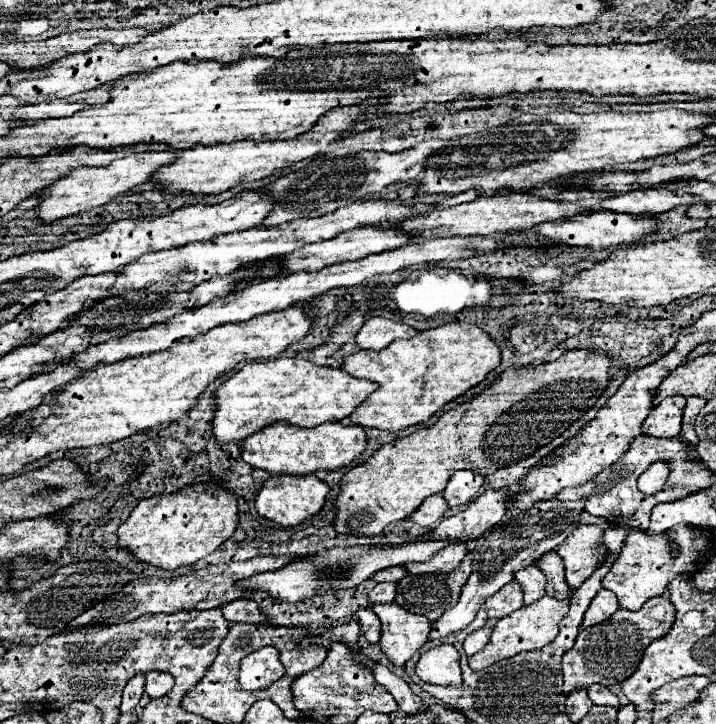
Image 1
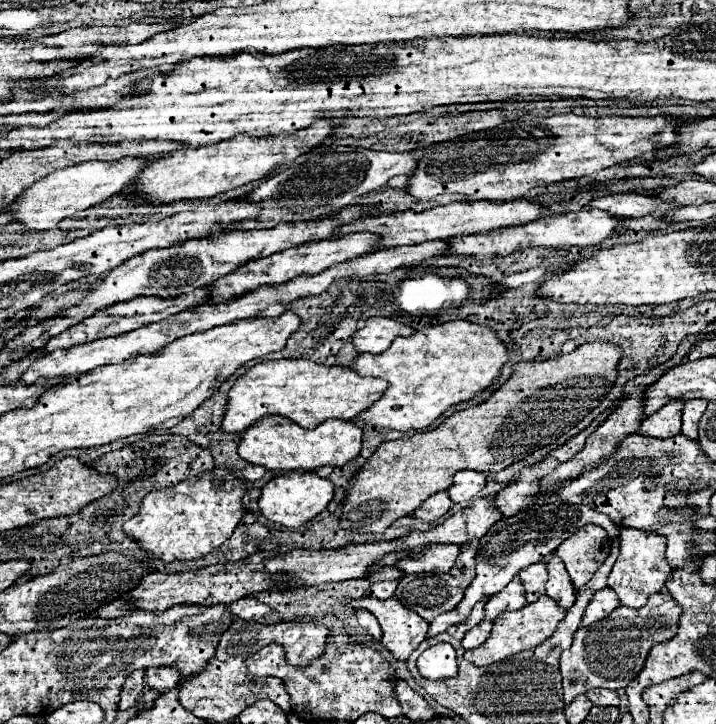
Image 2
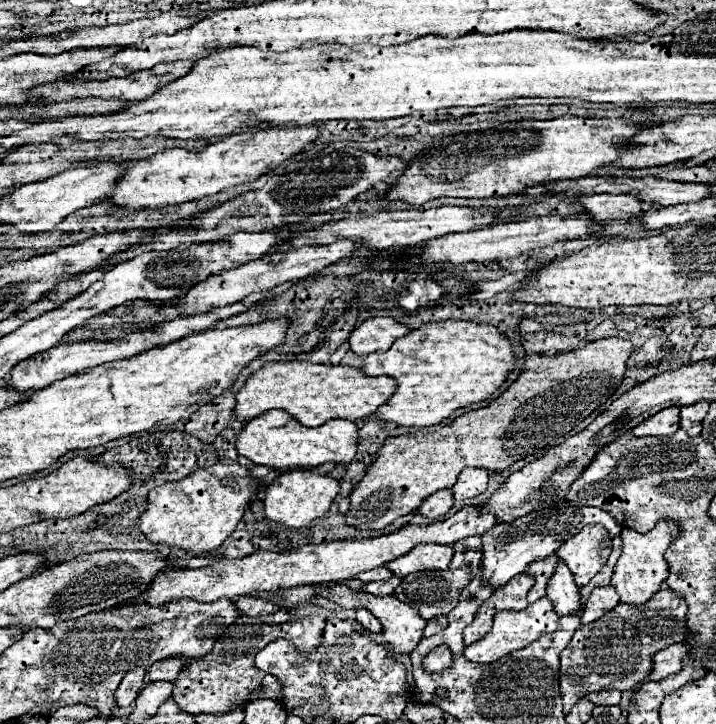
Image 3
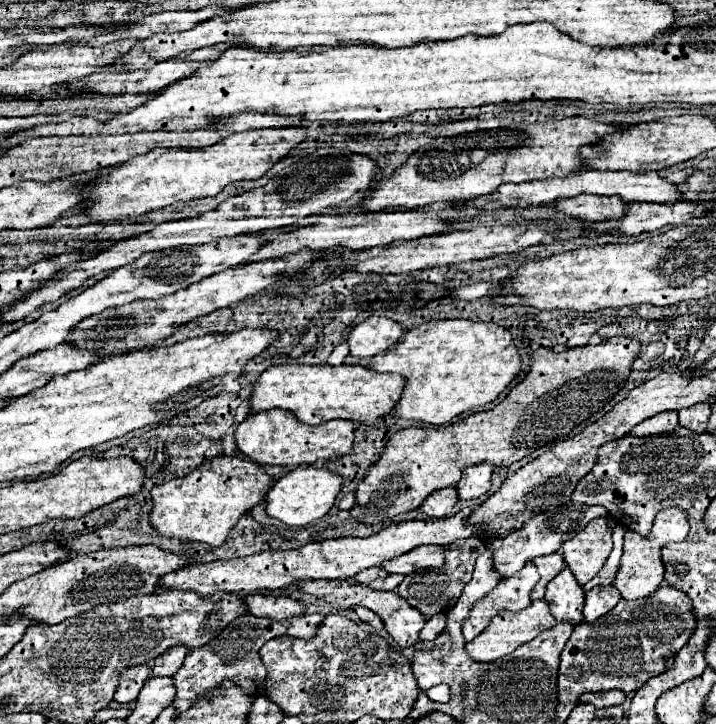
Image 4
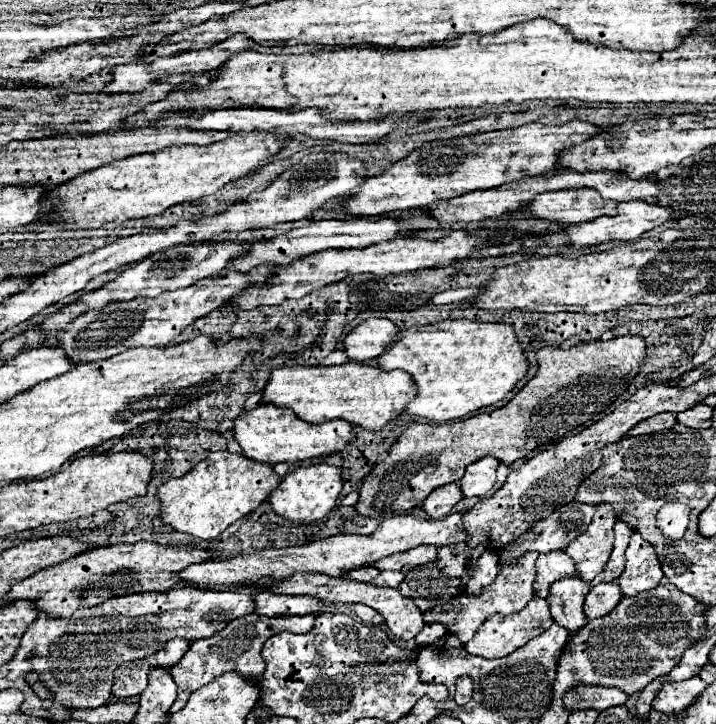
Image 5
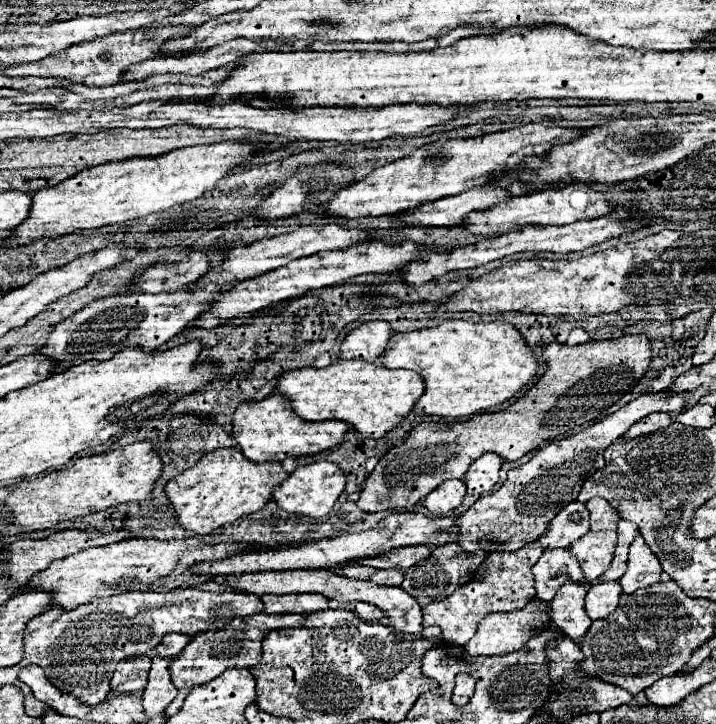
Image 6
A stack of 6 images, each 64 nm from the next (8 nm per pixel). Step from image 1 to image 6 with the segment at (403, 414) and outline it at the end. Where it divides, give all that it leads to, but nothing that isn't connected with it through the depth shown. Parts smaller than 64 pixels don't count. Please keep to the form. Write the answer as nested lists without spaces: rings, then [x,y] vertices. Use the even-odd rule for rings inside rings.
[[[444,320],[436,328],[424,328],[416,332],[394,334],[384,352],[386,368],[410,368],[424,378],[426,392],[414,406],[414,410],[424,414],[436,414],[444,420],[460,420],[468,418],[480,410],[488,410],[504,404],[514,398],[538,372],[538,360],[534,358],[530,346],[522,338],[522,334],[504,320],[496,322],[468,322],[468,320]]]

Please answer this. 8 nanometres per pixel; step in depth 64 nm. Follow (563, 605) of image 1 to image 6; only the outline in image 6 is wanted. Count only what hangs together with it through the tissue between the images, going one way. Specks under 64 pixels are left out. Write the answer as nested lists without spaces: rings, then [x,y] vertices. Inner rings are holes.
[[[532,600],[528,606],[514,610],[514,612],[504,612],[504,614],[490,614],[486,616],[474,634],[474,638],[464,646],[470,656],[494,656],[494,654],[508,654],[518,648],[522,648],[532,636],[540,634],[542,630],[548,628],[548,610],[542,606],[540,600]]]

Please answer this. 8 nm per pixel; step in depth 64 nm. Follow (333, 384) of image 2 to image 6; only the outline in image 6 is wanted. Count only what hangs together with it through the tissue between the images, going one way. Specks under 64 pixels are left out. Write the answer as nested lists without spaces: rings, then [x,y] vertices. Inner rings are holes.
[[[336,360],[326,368],[298,368],[280,376],[280,382],[274,392],[280,392],[290,398],[294,412],[310,422],[322,420],[342,420],[348,422],[360,438],[384,438],[390,430],[394,430],[414,408],[416,400],[424,394],[424,380],[412,370],[388,370],[384,366],[362,362],[362,360]]]

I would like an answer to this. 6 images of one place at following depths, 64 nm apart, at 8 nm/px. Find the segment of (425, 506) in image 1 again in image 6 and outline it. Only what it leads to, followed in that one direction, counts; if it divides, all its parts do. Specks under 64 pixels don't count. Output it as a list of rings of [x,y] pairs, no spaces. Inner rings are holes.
[[[446,480],[424,498],[424,506],[432,514],[446,516],[448,512],[456,510],[464,502],[464,494],[466,494],[466,488],[462,480]]]

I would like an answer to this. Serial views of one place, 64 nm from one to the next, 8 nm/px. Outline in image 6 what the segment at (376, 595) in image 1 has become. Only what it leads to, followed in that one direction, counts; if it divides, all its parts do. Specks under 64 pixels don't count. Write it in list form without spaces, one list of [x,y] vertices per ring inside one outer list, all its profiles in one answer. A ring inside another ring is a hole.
[[[376,570],[376,574],[370,578],[374,584],[384,584],[384,586],[400,586],[404,580],[402,570]]]

